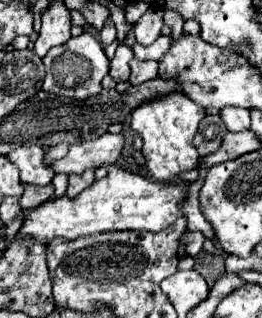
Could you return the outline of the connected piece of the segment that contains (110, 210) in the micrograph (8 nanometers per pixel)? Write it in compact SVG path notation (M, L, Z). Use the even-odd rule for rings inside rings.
M104 165L108 176L96 180L90 188L86 188L76 198L52 198L38 208L32 208L24 214L24 224L18 238L30 234L40 242L50 242L56 236L66 240L94 234L94 232L108 232L108 230L150 230L158 232L170 222L174 222L182 212L178 210L178 202L184 198L188 182L180 184L160 184L150 182L140 174L126 172L118 166Z

